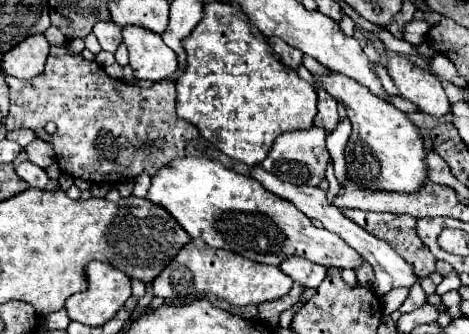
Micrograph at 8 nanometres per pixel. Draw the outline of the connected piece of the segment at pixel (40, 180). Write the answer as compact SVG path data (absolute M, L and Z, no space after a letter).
M20 163L18 167L16 167L16 175L20 177L20 179L24 179L30 187L34 187L34 189L46 189L46 183L48 183L48 175L46 175L46 171L42 169L42 167L38 167L38 165L34 165L34 163Z

